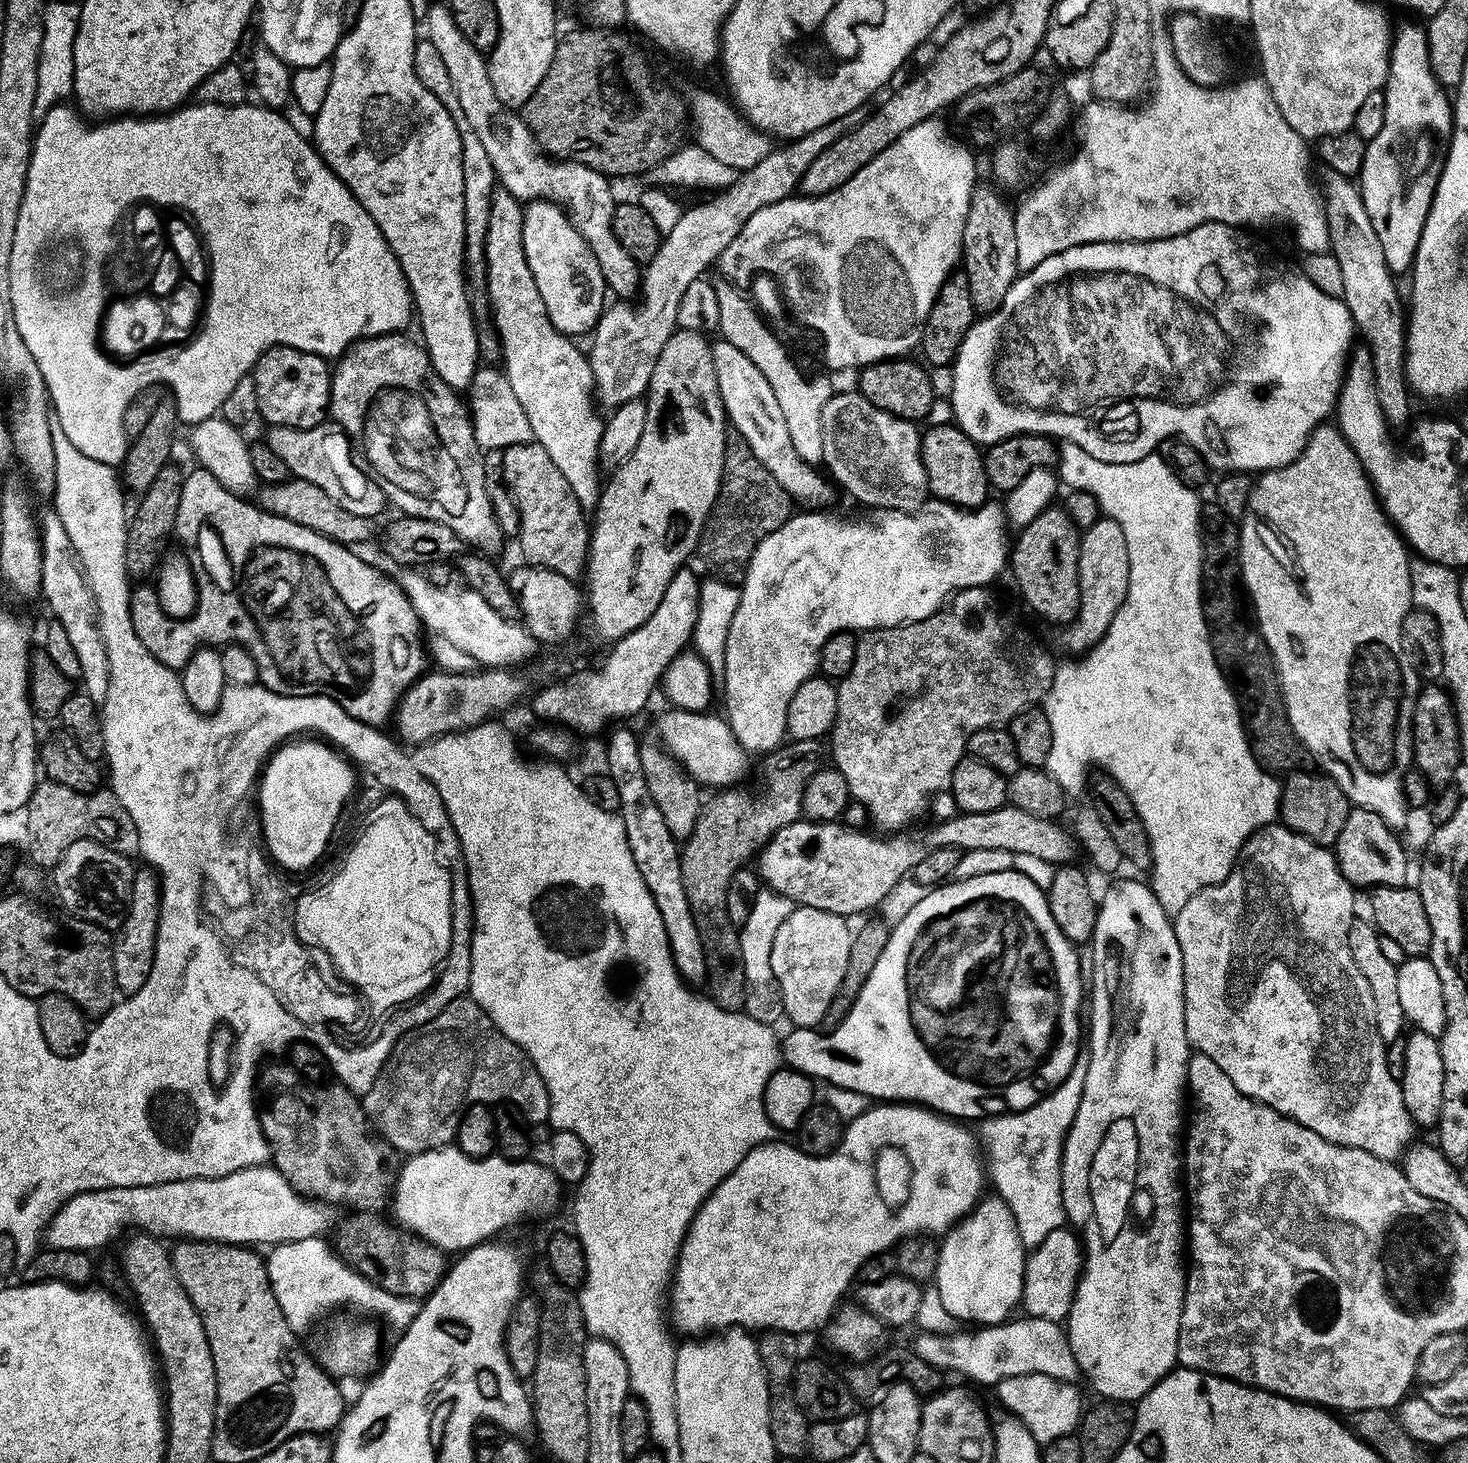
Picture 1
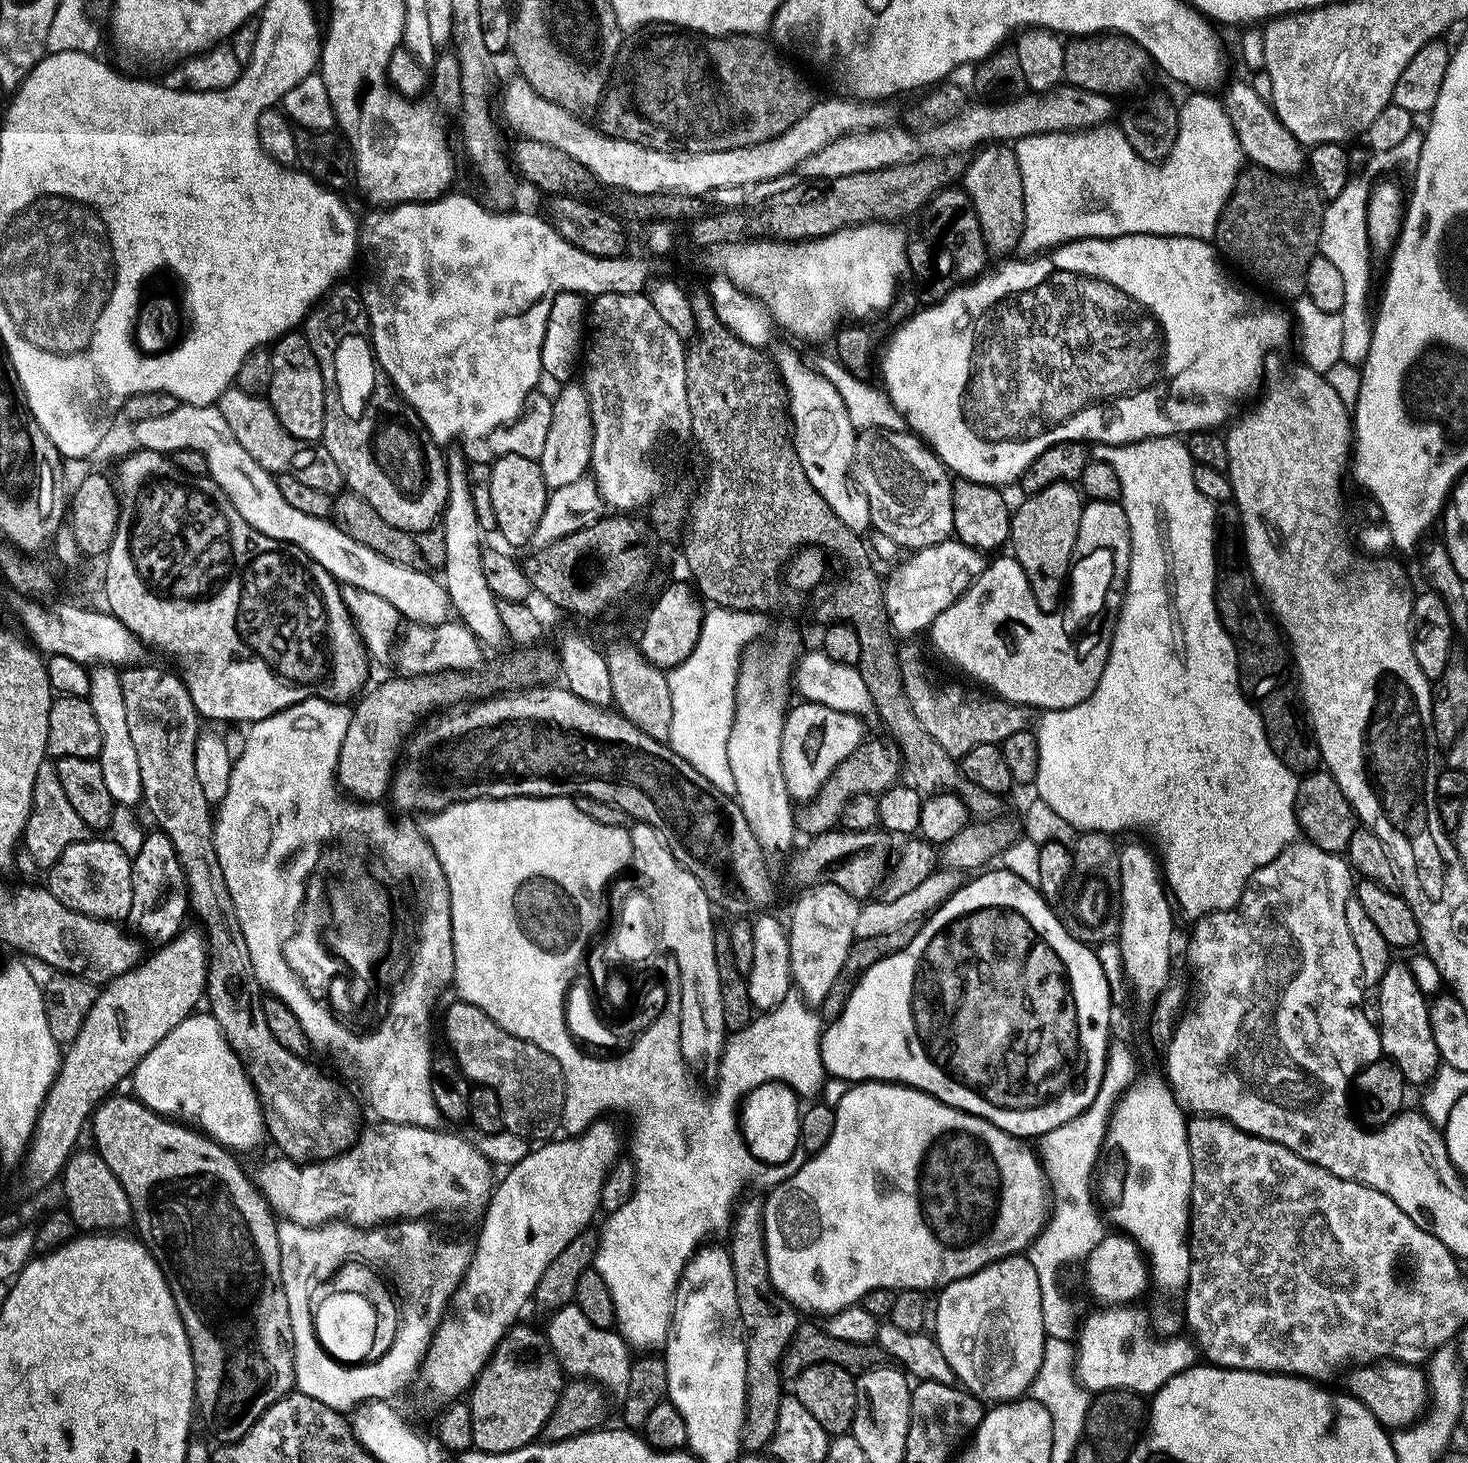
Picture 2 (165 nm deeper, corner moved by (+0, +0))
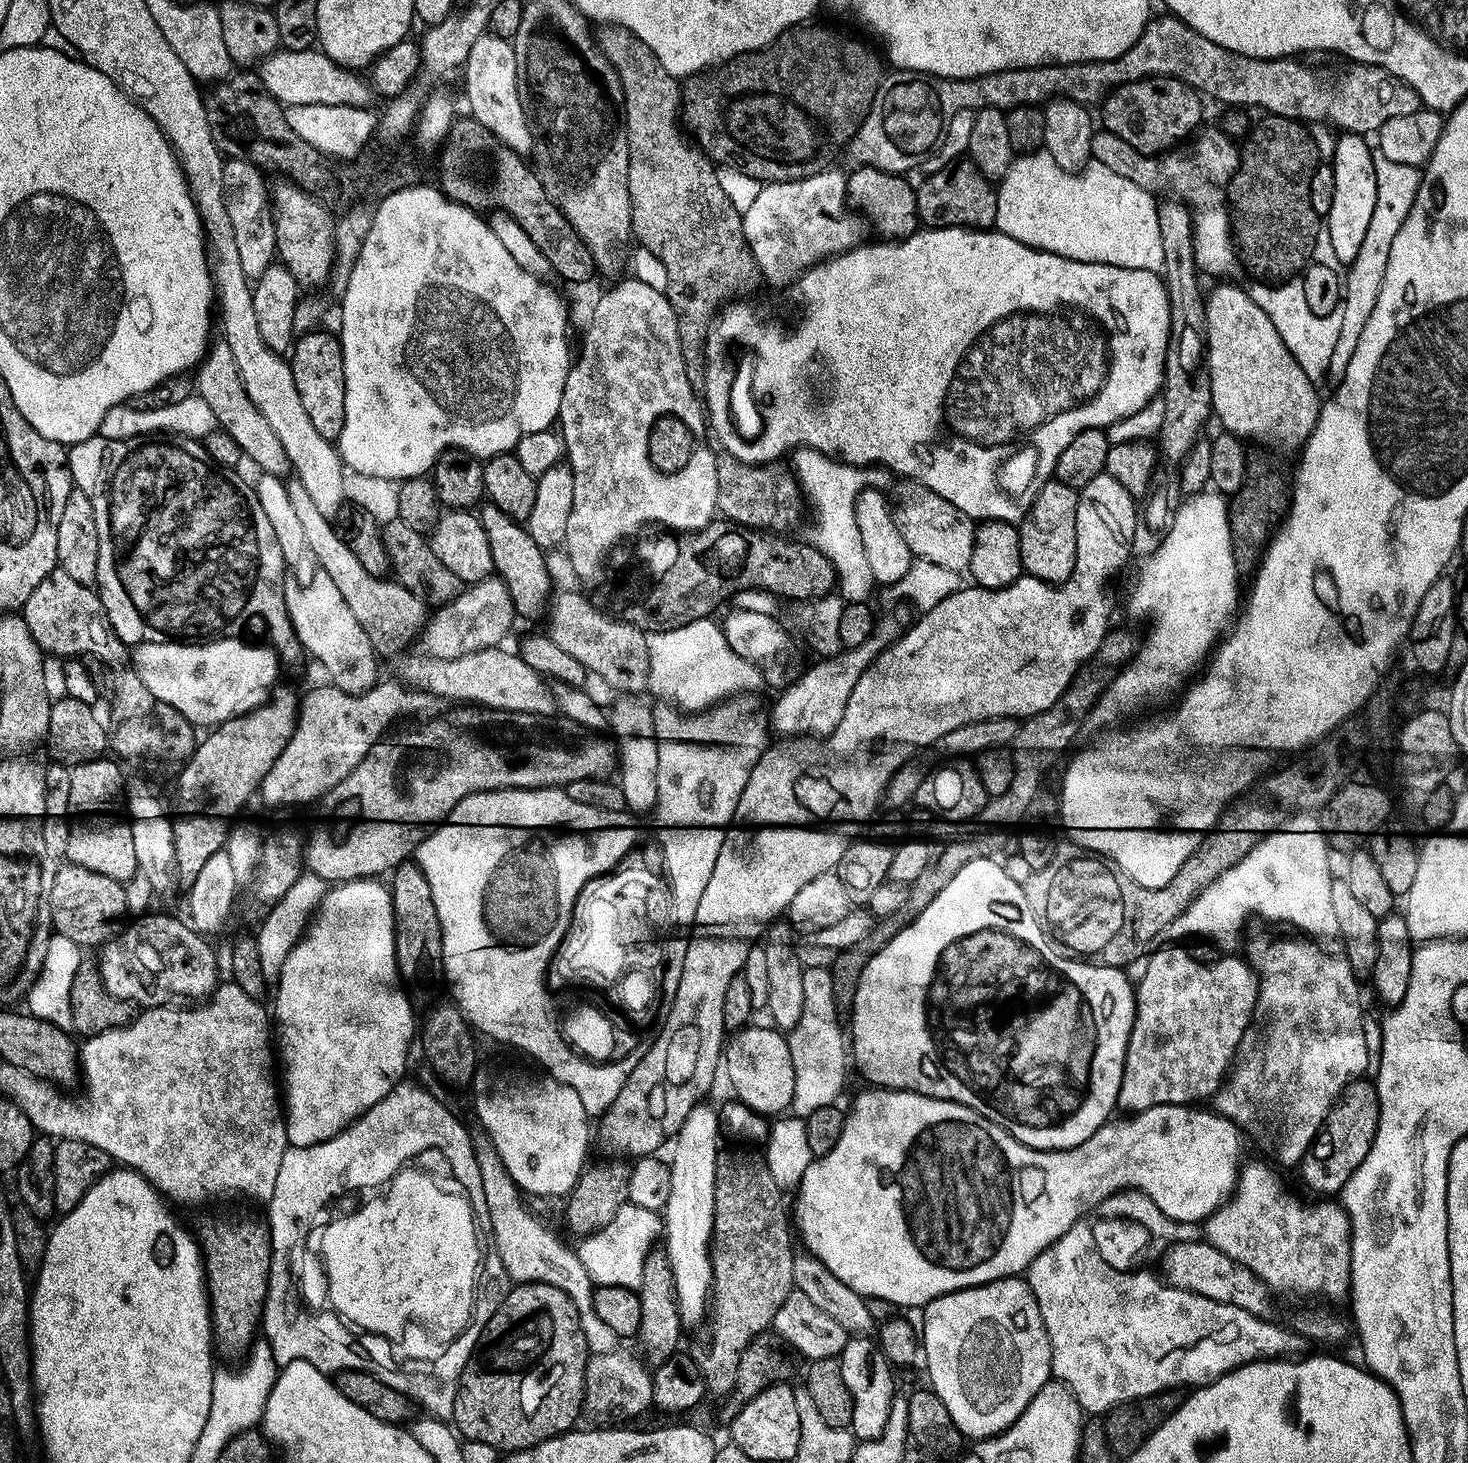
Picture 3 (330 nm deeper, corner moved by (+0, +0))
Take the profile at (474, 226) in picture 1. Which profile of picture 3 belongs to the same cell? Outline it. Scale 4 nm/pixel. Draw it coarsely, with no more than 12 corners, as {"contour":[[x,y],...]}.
{"contour":[[277,50],[258,65],[281,104],[356,108],[363,75],[322,50]]}

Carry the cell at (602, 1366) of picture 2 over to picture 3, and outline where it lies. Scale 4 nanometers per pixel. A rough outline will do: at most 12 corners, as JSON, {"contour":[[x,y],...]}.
{"contour":[[472,1145],[486,1218],[516,1284],[549,1284],[578,1310],[588,1351],[618,1337],[594,1314],[594,1281],[526,1205],[498,1150]]}

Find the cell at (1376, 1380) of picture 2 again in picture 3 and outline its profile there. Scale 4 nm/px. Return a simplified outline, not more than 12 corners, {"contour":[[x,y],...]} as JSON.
{"contour":[[1087,1223],[1026,1269],[1088,1414],[1308,1337],[1112,1269]]}

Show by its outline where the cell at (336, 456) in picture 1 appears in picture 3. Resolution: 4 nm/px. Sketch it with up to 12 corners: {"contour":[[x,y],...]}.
{"contour":[[227,339],[195,369],[194,392],[217,425],[260,467],[290,461],[250,402]]}

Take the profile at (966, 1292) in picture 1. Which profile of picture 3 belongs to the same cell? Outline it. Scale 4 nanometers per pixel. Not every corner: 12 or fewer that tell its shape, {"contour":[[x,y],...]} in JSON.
{"contour":[[1019,1275],[923,1305],[922,1358],[961,1437],[1004,1432],[1049,1383]]}

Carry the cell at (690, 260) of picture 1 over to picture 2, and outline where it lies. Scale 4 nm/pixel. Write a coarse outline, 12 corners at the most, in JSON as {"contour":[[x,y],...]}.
{"contour":[[569,382],[555,393],[539,466],[550,490],[589,471],[587,394]]}

